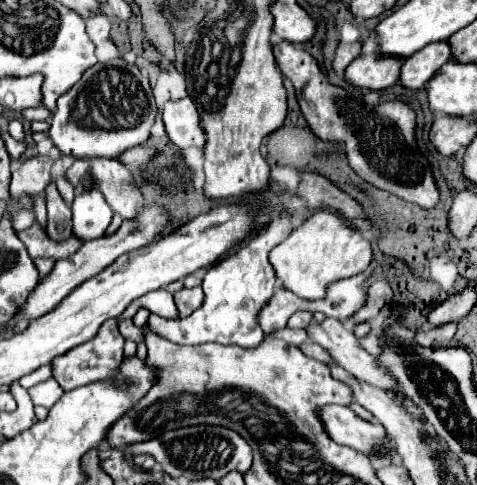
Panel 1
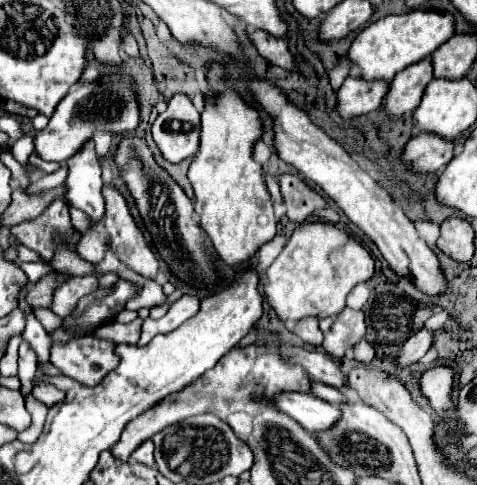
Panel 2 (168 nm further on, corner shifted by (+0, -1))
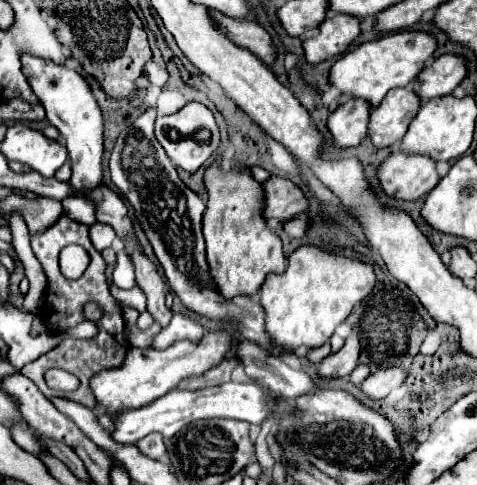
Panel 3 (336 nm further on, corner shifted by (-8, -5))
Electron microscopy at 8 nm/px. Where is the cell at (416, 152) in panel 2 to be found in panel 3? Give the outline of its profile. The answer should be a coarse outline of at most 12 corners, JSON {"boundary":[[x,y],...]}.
{"boundary":[[396,153],[376,169],[382,191],[416,201],[440,181],[430,157]]}

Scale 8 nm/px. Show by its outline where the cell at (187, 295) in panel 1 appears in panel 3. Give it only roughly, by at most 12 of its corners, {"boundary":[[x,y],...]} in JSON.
{"boundary":[[176,313],[154,337],[156,349],[176,341],[200,343],[204,329],[194,319]]}

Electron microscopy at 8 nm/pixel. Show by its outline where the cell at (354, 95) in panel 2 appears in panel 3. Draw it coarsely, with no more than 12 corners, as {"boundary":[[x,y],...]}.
{"boundary":[[348,99],[326,121],[340,149],[368,133],[372,107]]}

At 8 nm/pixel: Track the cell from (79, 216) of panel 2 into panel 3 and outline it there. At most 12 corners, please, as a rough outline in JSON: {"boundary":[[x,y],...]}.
{"boundary":[[104,223],[90,227],[92,245],[104,251],[114,243],[114,229]]}

